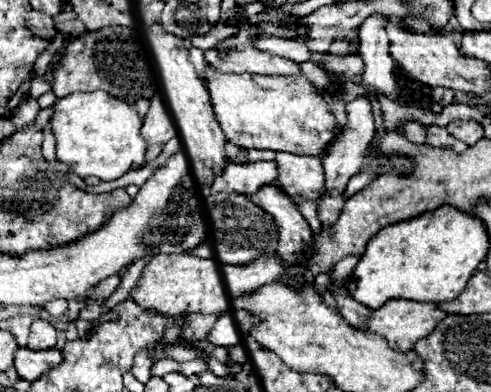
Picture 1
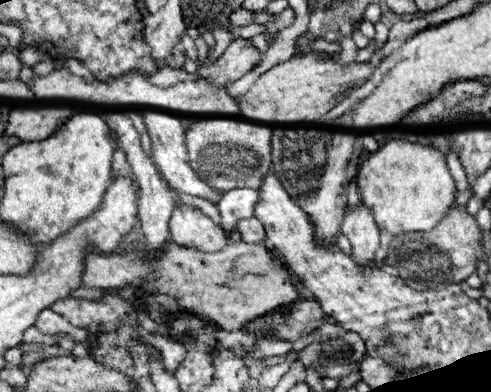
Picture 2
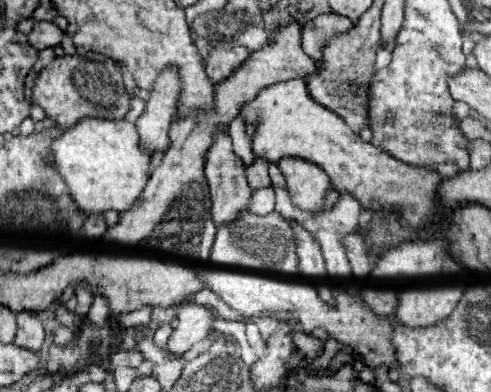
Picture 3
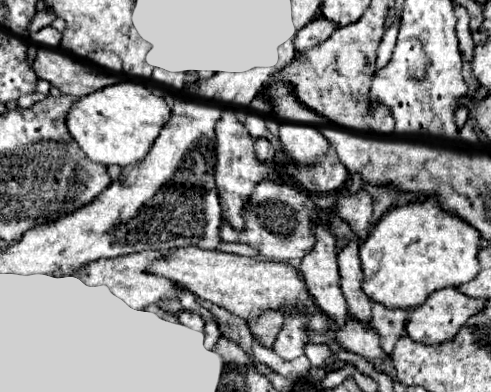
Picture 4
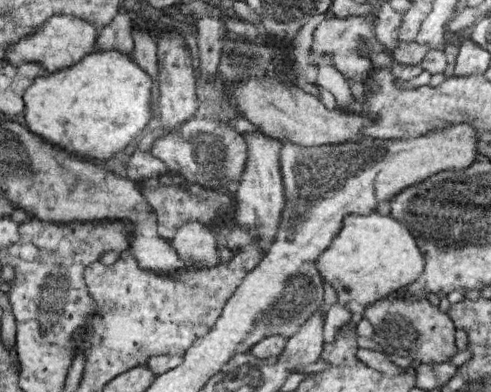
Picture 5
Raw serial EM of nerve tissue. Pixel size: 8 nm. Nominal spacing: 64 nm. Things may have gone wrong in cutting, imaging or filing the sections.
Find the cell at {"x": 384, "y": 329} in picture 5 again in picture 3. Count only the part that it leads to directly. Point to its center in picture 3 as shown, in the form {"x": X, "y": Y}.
{"x": 72, "y": 87}

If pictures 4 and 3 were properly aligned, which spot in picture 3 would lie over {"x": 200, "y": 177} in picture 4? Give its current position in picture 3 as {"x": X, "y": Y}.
{"x": 195, "y": 215}

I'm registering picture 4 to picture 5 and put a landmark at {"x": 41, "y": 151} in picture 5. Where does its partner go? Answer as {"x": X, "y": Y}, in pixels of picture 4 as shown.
{"x": 459, "y": 206}

